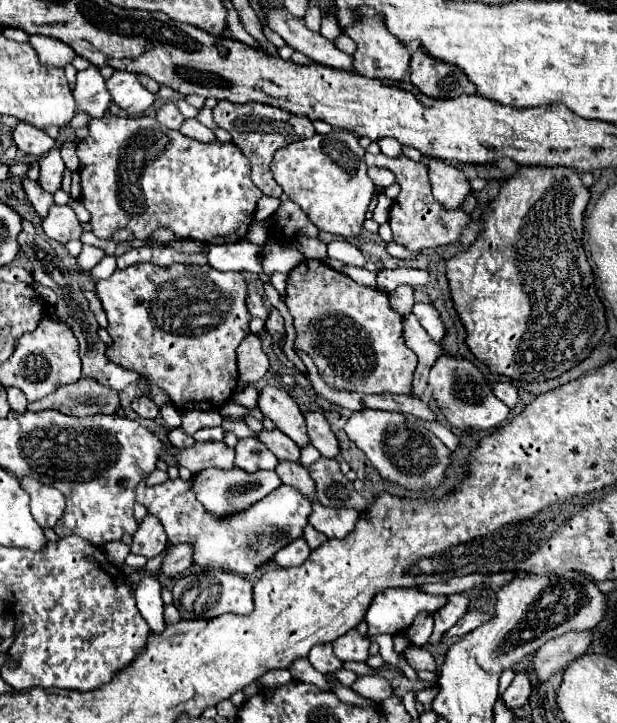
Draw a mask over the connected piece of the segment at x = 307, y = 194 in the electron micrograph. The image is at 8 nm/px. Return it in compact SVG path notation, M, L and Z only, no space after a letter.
M331 130L329 134L315 134L313 138L299 140L275 152L271 170L289 200L295 202L319 230L349 238L357 236L363 228L367 206L375 194L363 156L365 150L353 132Z

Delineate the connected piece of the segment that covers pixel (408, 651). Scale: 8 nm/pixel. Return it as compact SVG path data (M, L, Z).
M409 642L409 646L405 648L403 656L409 662L409 666L415 668L415 670L433 670L435 668L433 656L425 648L421 648L421 646L413 644L413 642Z

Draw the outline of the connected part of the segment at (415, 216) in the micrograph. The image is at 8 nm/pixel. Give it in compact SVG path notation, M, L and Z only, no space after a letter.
M367 154L367 164L389 168L395 174L397 184L401 186L401 192L393 200L393 206L389 212L389 226L393 230L393 242L395 244L399 244L407 250L423 250L423 248L453 244L461 238L461 232L469 224L469 214L463 212L461 208L445 210L433 198L431 184L427 178L427 166L423 162L413 162L403 154L397 158L387 158L385 154L377 154L377 156Z

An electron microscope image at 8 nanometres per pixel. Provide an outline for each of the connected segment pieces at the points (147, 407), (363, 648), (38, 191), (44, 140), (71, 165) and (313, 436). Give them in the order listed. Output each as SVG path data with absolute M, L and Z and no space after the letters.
M139 396L131 402L131 408L145 420L155 420L159 416L159 408L155 406L155 402L149 396Z
M351 630L345 636L337 638L333 642L333 648L335 648L335 656L341 662L349 662L349 660L365 662L369 658L369 640L359 636L357 630Z
M29 178L23 180L23 188L25 188L25 192L27 192L27 196L29 196L35 212L41 218L45 218L47 212L49 212L49 208L53 206L53 194L43 192L43 188L39 188L39 184L33 182L33 180L29 180Z
M19 122L19 126L13 130L13 140L21 152L31 156L43 156L55 146L53 138L49 138L43 130L33 128L27 122Z
M67 142L67 144L61 146L61 158L63 158L65 166L67 166L71 172L75 172L75 170L79 168L79 158L77 158L77 154L75 154L75 144L73 144L73 142Z
M307 412L307 434L311 444L321 452L323 458L335 458L339 454L339 444L329 428L329 422L321 412Z

